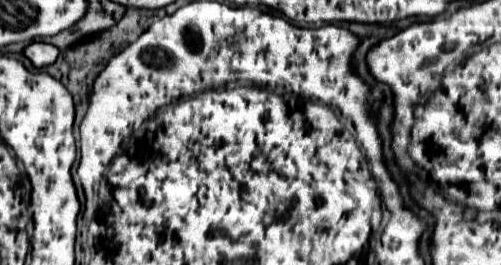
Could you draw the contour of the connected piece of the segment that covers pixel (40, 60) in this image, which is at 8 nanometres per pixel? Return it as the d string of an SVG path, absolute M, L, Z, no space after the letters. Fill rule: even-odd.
M33 42L23 50L23 54L31 60L31 64L35 68L45 68L57 60L59 50L51 44L45 44L45 42Z

